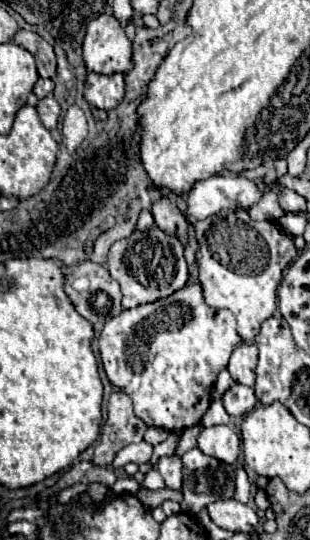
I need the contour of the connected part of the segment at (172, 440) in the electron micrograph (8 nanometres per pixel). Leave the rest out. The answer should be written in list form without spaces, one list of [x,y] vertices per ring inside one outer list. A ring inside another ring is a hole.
[[[169,435],[169,439],[167,441],[163,441],[163,443],[159,443],[159,445],[155,445],[155,451],[153,451],[153,457],[151,457],[151,467],[155,467],[157,465],[157,461],[161,459],[161,457],[169,457],[169,455],[173,455],[175,453],[175,447],[177,447],[177,437],[175,435]]]

